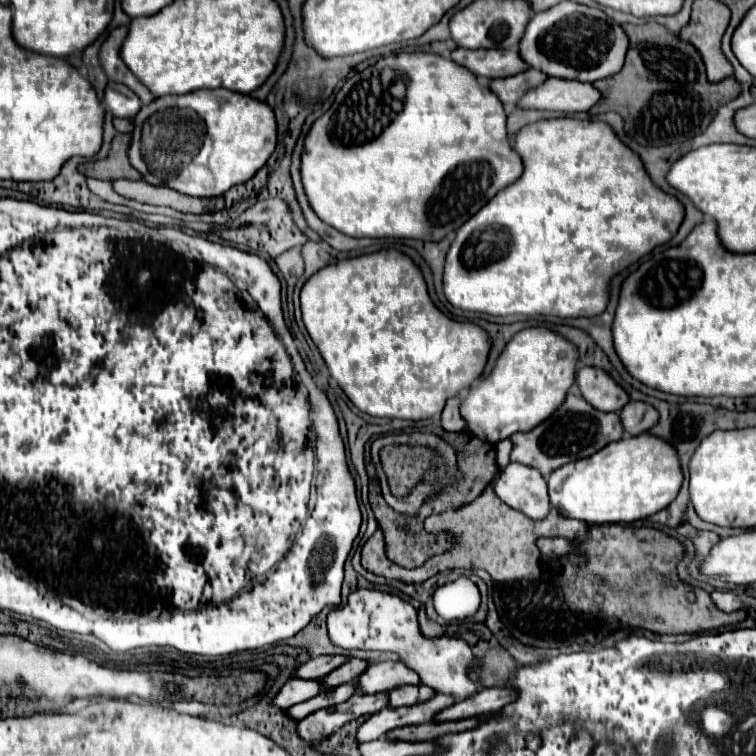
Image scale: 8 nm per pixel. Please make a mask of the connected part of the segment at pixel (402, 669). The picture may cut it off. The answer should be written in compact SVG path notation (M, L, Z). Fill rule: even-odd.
M400 661L374 663L358 677L360 693L384 693L402 685L418 685L420 677Z

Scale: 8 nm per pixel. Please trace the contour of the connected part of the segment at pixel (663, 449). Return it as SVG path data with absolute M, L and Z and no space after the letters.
M652 433L624 437L604 447L604 451L568 463L550 475L550 503L566 517L588 523L632 523L646 519L668 507L682 485L678 451Z

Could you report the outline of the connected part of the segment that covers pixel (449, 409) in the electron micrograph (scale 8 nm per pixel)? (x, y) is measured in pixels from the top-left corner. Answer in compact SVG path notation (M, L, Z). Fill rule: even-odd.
M460 397L448 399L448 403L442 411L442 419L440 419L440 423L446 431L464 431L464 429L468 429L464 417L460 415L460 403L462 403Z

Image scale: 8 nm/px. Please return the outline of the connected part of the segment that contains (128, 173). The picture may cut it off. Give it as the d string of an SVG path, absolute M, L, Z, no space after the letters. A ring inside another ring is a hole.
M118 133L112 143L112 151L104 161L94 161L92 165L88 163L86 175L96 177L96 179L142 179L142 175L130 165L128 161L128 147L130 147L130 135L128 133Z

